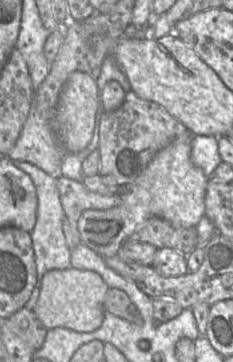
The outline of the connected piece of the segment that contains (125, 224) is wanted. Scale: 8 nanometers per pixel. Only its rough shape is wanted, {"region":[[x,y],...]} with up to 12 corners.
{"region":[[191,141],[161,149],[116,206],[84,211],[81,243],[106,258],[149,218],[205,217],[210,177]]}

